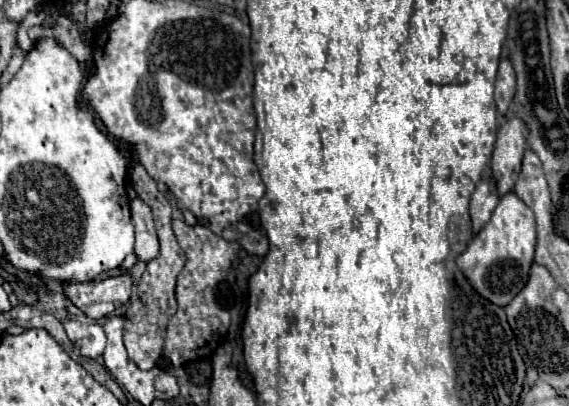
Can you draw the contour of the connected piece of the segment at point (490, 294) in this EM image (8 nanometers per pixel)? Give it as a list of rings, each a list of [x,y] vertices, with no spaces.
[[[509,192],[499,200],[489,224],[469,242],[467,250],[457,258],[457,266],[479,296],[497,306],[507,306],[509,300],[513,300],[513,296],[517,296],[517,292],[521,292],[521,288],[529,280],[535,242],[537,238],[533,210],[513,192]]]

